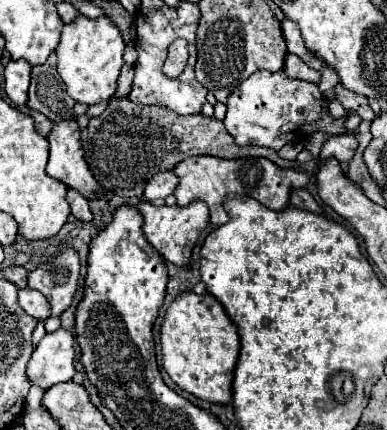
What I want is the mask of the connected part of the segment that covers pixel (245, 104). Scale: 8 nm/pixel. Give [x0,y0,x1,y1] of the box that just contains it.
[224,70,353,150]

